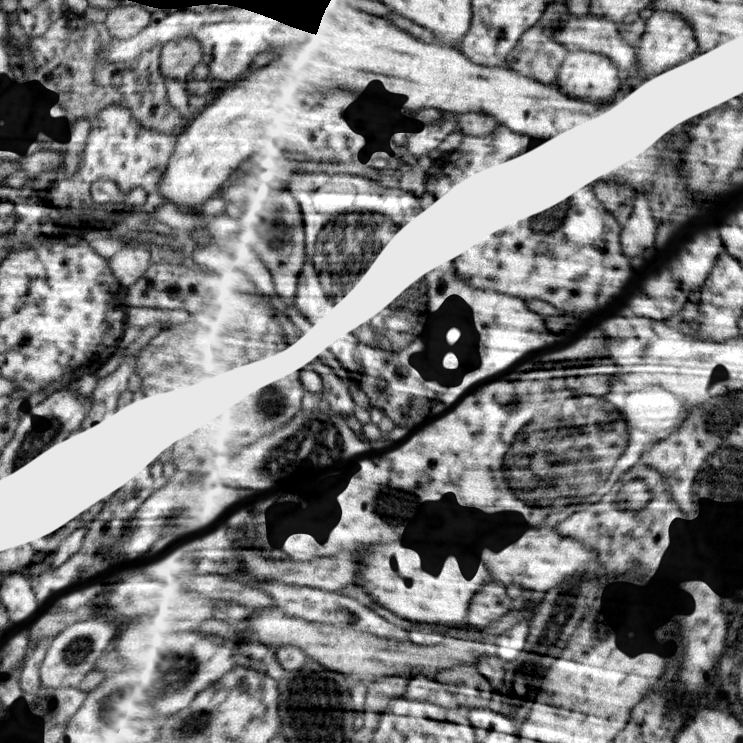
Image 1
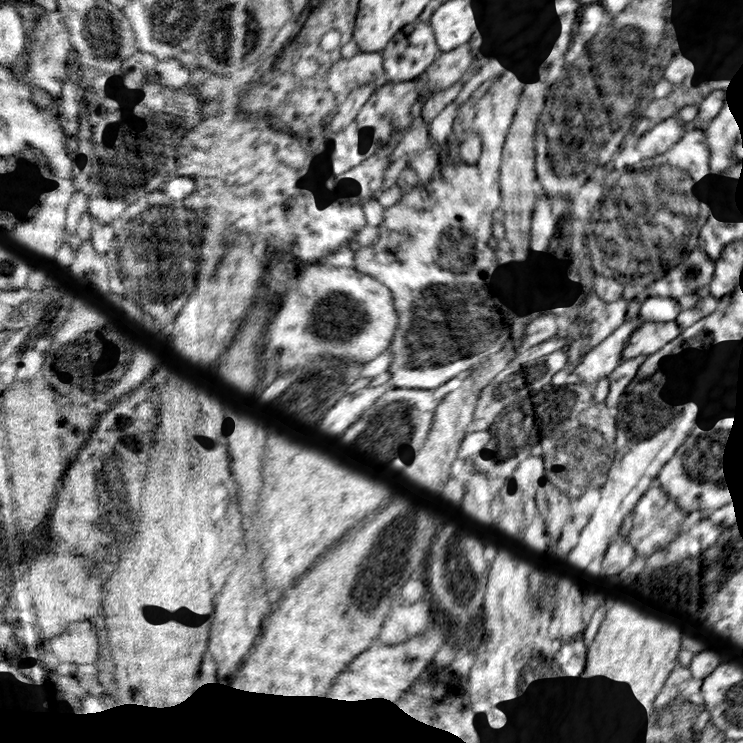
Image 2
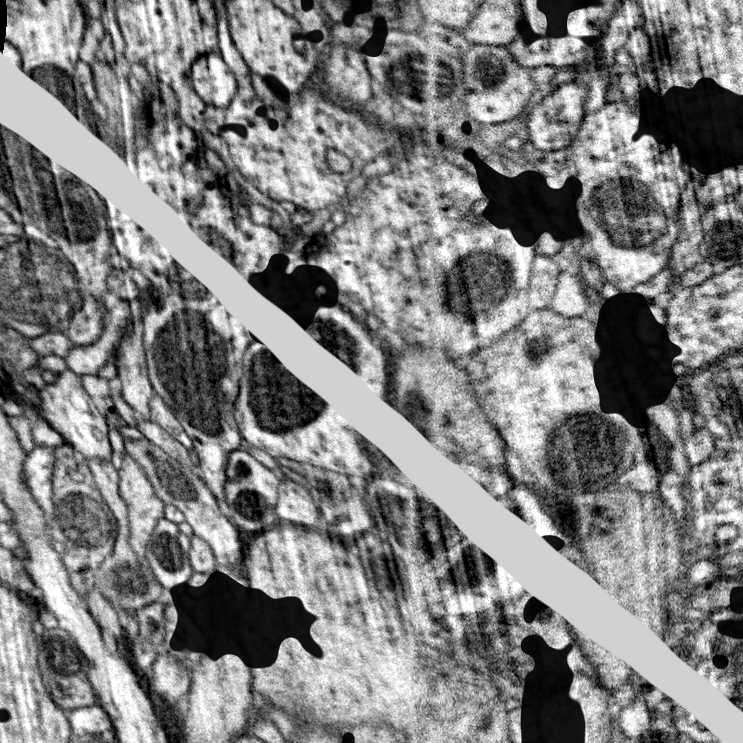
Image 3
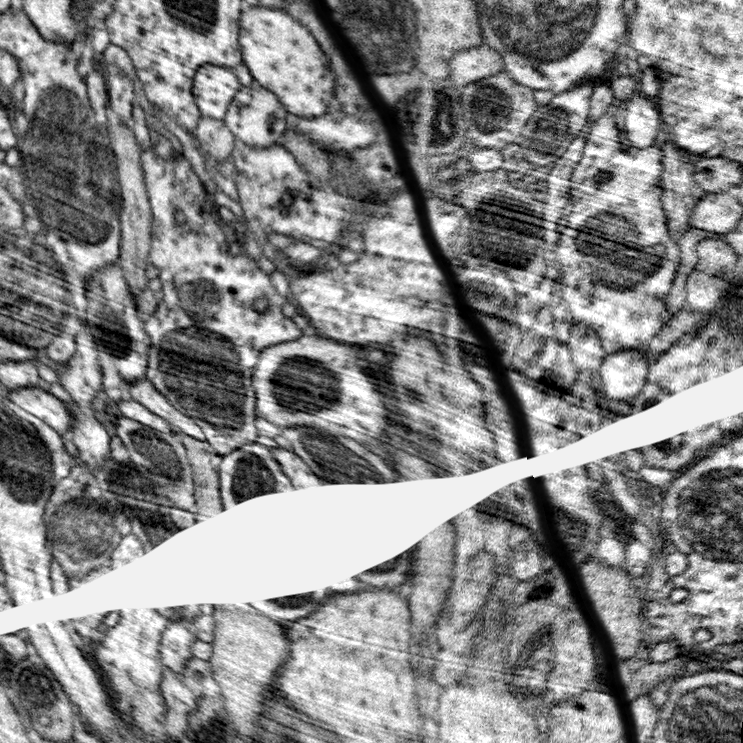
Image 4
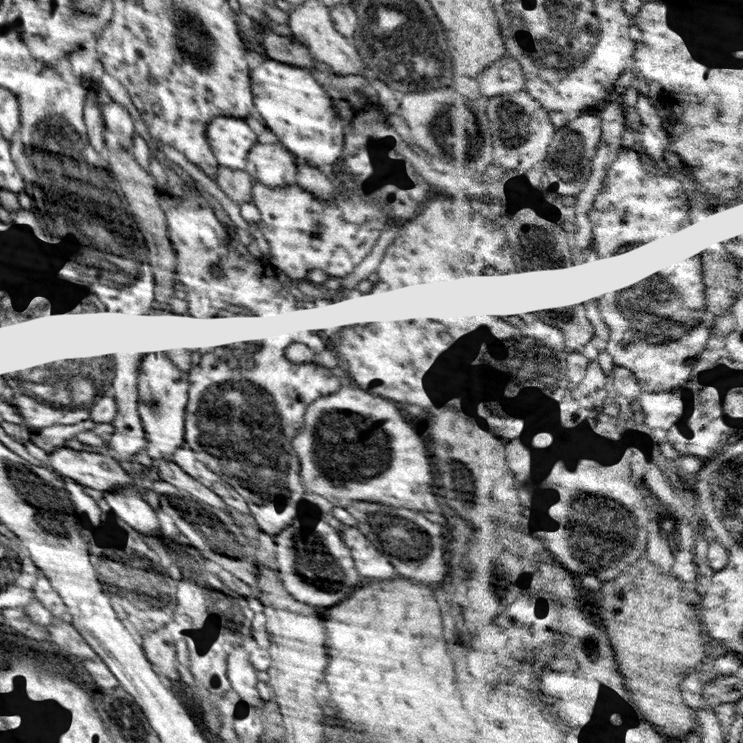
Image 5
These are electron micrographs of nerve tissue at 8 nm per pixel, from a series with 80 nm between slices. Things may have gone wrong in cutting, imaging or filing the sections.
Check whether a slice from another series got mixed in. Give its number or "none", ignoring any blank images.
1

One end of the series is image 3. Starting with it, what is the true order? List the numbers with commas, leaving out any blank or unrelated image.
3, 5, 4, 2

